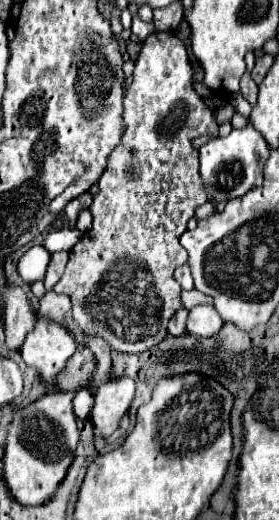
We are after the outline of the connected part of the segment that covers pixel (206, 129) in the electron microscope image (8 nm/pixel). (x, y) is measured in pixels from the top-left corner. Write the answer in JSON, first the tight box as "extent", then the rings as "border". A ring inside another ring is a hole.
{"extent":[54,32,218,354],"border":[[[154,32],[144,44],[142,44],[142,50],[140,50],[140,56],[136,60],[136,68],[134,68],[134,78],[132,78],[132,84],[124,96],[124,140],[120,144],[120,148],[116,148],[116,152],[112,152],[112,158],[108,158],[108,168],[104,172],[104,176],[100,178],[98,186],[100,186],[100,194],[94,196],[94,202],[90,206],[90,212],[92,212],[92,218],[94,218],[94,226],[92,226],[92,232],[84,234],[78,244],[70,250],[70,260],[68,260],[68,266],[66,266],[66,272],[62,274],[62,278],[58,280],[58,284],[54,286],[54,292],[56,294],[66,294],[70,296],[72,300],[72,318],[74,322],[90,336],[98,336],[102,340],[106,340],[112,350],[116,352],[126,352],[126,354],[138,354],[138,352],[146,352],[154,346],[158,346],[164,338],[166,338],[166,324],[168,320],[182,308],[182,300],[180,300],[180,286],[178,282],[174,280],[174,270],[182,264],[186,264],[186,258],[188,254],[184,252],[184,248],[180,246],[180,236],[184,234],[186,230],[186,224],[188,220],[194,216],[196,208],[206,204],[208,200],[212,200],[208,194],[206,194],[206,186],[204,186],[204,180],[200,176],[200,170],[198,170],[198,150],[192,146],[192,142],[200,136],[208,136],[208,138],[216,138],[218,136],[218,124],[216,124],[216,116],[214,116],[214,110],[194,92],[192,88],[192,66],[190,66],[190,58],[188,58],[188,52],[186,52],[186,46],[184,42],[170,34],[170,32]]]}

